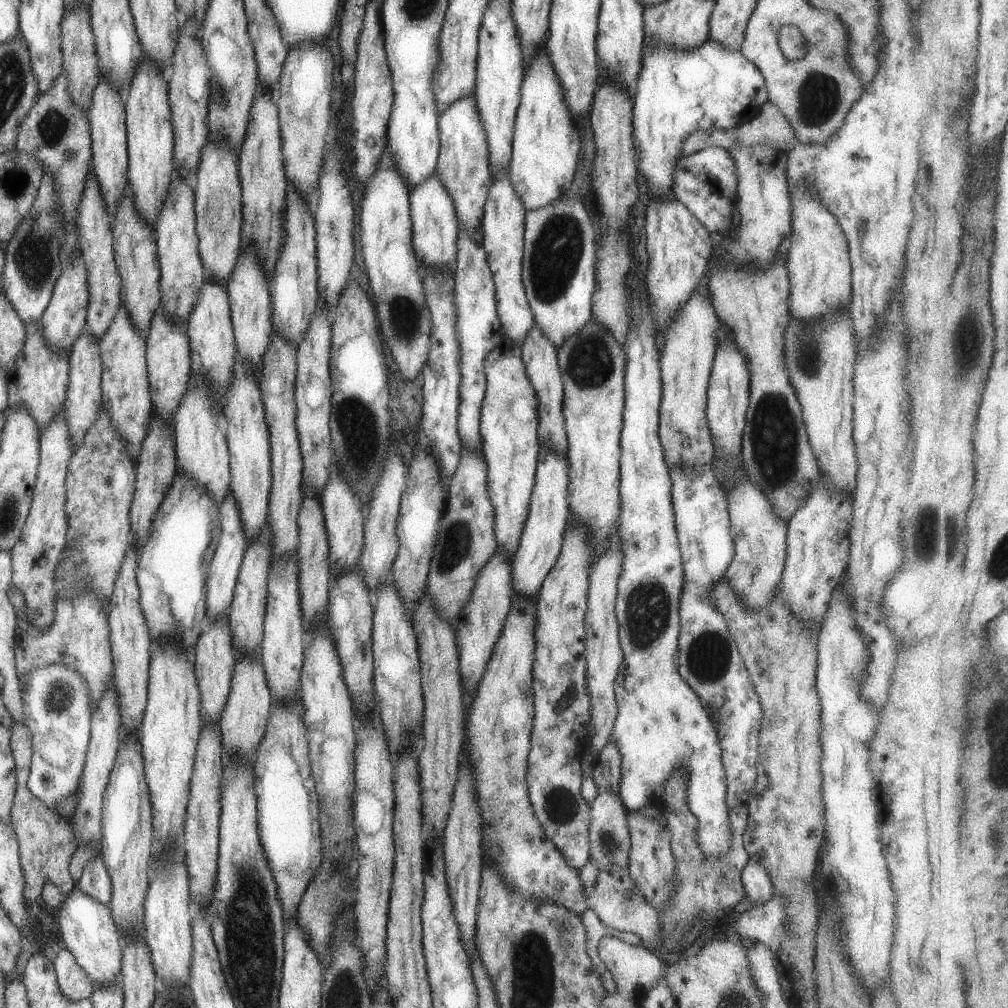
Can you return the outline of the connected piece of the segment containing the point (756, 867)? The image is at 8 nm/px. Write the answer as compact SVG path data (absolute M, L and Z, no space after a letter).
M747 860L747 864L741 871L741 882L743 883L743 890L745 890L745 897L752 906L765 904L771 898L773 886L771 886L769 874L755 860Z

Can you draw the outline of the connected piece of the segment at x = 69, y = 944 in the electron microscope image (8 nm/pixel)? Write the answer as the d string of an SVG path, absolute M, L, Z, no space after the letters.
M76 884L68 893L65 894L67 898L54 911L56 932L65 942L65 949L75 957L77 966L81 966L87 974L92 986L107 986L120 976L122 957L121 937L115 930L111 912L107 906L83 894Z

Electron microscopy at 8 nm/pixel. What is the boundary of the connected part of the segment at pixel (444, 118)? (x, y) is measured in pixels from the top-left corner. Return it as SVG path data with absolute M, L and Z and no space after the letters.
M473 93L457 102L451 102L437 121L437 134L439 137L438 155L434 173L439 182L443 184L443 190L451 196L451 202L455 207L455 222L459 230L481 230L481 218L483 218L484 202L487 198L488 186L491 181L489 174L489 162L487 162L487 140L483 124L479 122L477 110L475 110L475 98Z

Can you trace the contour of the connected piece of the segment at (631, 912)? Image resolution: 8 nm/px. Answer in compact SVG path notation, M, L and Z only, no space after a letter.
M587 860L578 871L579 880L583 884L583 892L587 898L585 904L591 912L595 913L595 916L599 917L599 922L602 922L603 926L635 934L637 938L641 938L643 946L651 947L651 950L655 950L655 947L659 946L661 936L659 936L658 914L637 890L627 867L609 866L609 868L601 870L601 868L595 868L595 864L591 860Z

